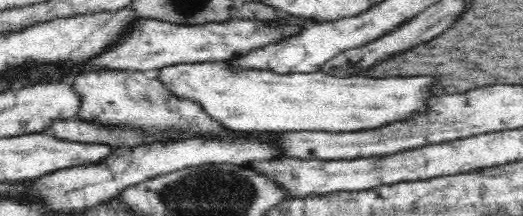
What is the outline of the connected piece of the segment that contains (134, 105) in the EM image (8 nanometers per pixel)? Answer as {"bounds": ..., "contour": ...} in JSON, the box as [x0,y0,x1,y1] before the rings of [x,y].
{"bounds":[69,69,222,137],"contour":[[[98,69],[69,80],[73,91],[80,95],[76,117],[92,124],[124,125],[158,133],[160,137],[176,131],[218,133],[222,125],[204,113],[200,104],[178,99],[153,74],[142,71]]]}

